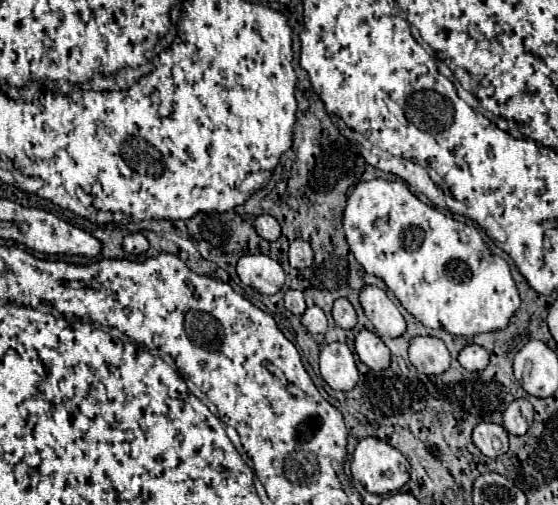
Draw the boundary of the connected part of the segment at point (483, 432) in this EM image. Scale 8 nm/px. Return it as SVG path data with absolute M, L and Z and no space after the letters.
M481 422L477 428L473 428L473 444L489 458L505 454L509 450L505 428L493 422Z

